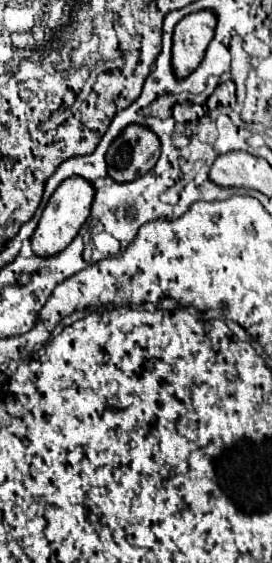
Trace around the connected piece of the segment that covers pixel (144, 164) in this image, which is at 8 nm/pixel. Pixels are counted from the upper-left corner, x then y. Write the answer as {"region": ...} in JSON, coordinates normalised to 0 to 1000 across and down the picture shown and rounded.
{"region":[[[474,222],[401,261],[393,311],[423,325],[482,325],[555,304],[585,282],[585,247],[555,229]]]}

